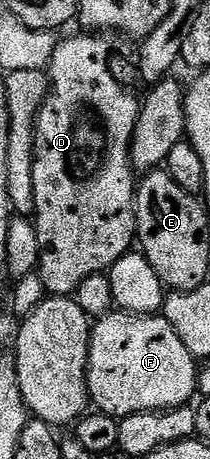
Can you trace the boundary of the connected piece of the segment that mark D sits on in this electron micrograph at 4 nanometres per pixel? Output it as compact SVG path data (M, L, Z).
M81 32L78 38L69 38L58 41L53 58L47 67L50 80L49 94L41 105L37 117L37 135L35 136L35 164L33 165L33 183L35 184L35 225L39 244L41 245L41 258L37 261L36 273L40 274L46 291L53 296L76 295L79 284L87 280L87 276L105 274L125 254L134 249L137 236L137 203L135 201L135 171L132 160L129 158L129 145L132 143L132 133L135 132L138 114L139 98L129 90L121 87L121 82L109 71L109 53L113 50L112 37L102 36L97 32Z

